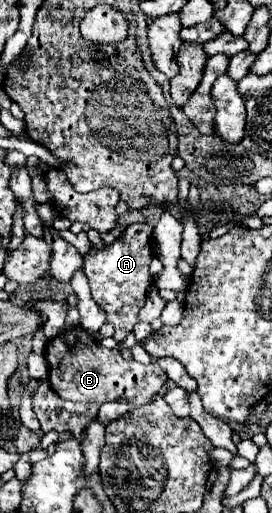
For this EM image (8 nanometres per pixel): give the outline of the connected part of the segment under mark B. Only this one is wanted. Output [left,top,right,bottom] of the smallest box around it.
[44,325,168,407]

